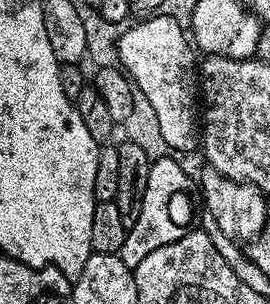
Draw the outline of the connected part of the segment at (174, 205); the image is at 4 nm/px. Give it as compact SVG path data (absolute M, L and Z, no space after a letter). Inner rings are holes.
M169 157L154 158L150 162L147 188L141 200L139 219L135 221L135 226L129 229L125 234L123 246L120 248L118 256L123 259L123 263L131 270L137 269L139 263L151 255L159 247L166 246L167 243L177 242L185 234L190 232L190 223L195 219L189 206L183 205L182 201L177 199L184 195L190 187L191 181L178 162L178 158Z

